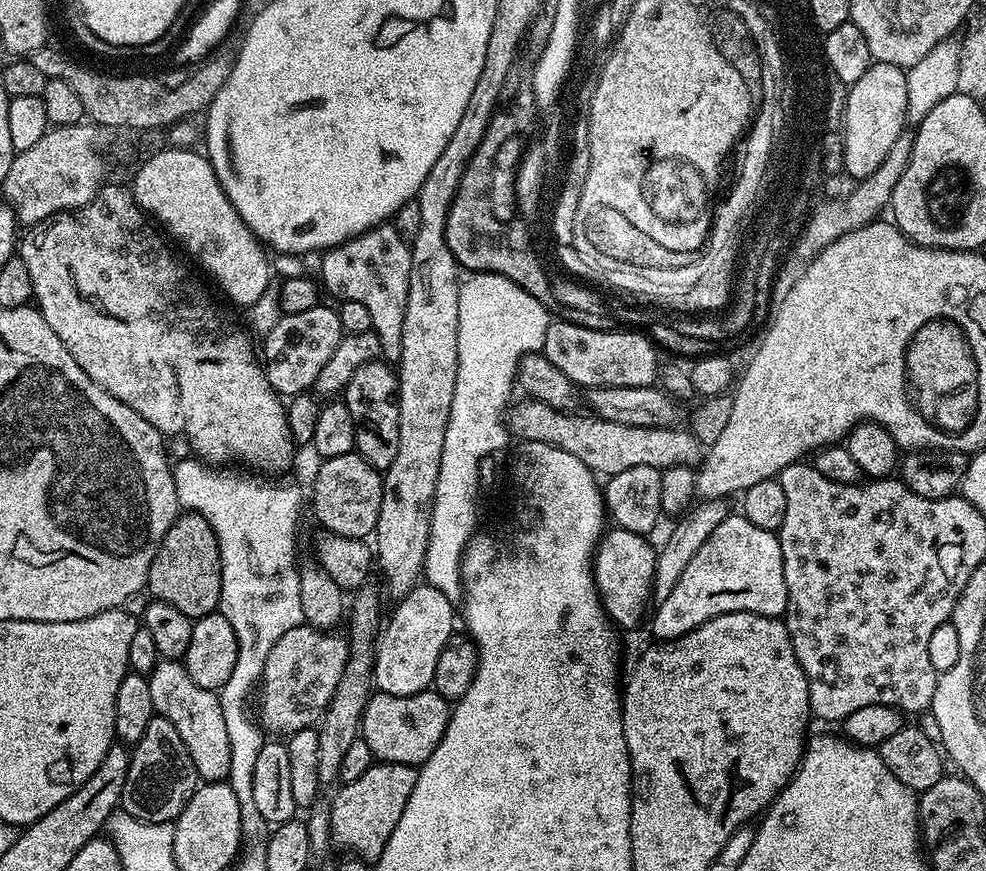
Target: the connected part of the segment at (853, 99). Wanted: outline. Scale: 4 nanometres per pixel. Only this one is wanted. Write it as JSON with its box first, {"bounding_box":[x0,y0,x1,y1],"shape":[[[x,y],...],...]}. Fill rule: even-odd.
{"bounding_box":[844,63,908,181],"shape":[[[872,63],[847,89],[844,112],[844,167],[853,181],[866,179],[890,154],[898,134],[906,131],[907,112],[907,76],[908,73],[898,66]]]}

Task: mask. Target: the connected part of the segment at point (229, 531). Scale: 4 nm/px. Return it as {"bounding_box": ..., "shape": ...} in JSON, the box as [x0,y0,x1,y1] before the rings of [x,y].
{"bounding_box":[175,460,304,776],"shape":[[[192,460],[175,465],[176,499],[181,509],[196,512],[206,518],[206,522],[210,522],[220,547],[222,590],[218,611],[226,618],[226,622],[230,622],[230,626],[234,626],[234,634],[238,638],[238,662],[234,662],[234,674],[230,674],[218,695],[222,702],[222,718],[226,718],[226,734],[230,734],[231,764],[240,764],[240,776],[248,776],[248,772],[254,772],[252,760],[258,762],[258,750],[262,750],[266,740],[261,729],[255,723],[248,724],[244,717],[244,695],[248,687],[251,684],[253,687],[257,681],[274,642],[278,642],[286,630],[294,630],[304,624],[300,597],[301,575],[292,569],[289,560],[292,554],[292,531],[300,520],[300,496],[292,488],[259,488],[256,484],[247,484],[244,480],[234,480],[230,476],[215,476],[212,473],[215,471]]]}

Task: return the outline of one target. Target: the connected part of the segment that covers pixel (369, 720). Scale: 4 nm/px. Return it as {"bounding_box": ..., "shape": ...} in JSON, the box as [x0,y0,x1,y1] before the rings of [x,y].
{"bounding_box":[360,690,450,766],"shape":[[[435,690],[419,692],[413,696],[399,696],[398,694],[386,694],[385,692],[373,691],[368,705],[364,711],[364,717],[360,723],[360,736],[366,742],[366,746],[372,751],[377,761],[385,764],[410,764],[419,766],[424,764],[434,754],[434,746],[442,738],[442,734],[448,725],[450,715],[449,701],[441,698]]]}

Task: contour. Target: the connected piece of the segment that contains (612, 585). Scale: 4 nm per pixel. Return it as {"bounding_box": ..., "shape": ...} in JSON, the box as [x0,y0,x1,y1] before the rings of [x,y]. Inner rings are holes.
{"bounding_box":[594,527,656,629],"shape":[[[613,527],[607,531],[601,539],[594,557],[594,571],[596,573],[596,589],[600,592],[600,601],[608,614],[609,620],[617,629],[636,628],[640,623],[645,623],[650,612],[650,605],[654,600],[653,584],[656,578],[656,553],[652,548],[651,539],[648,536],[639,536],[625,528]]]}

